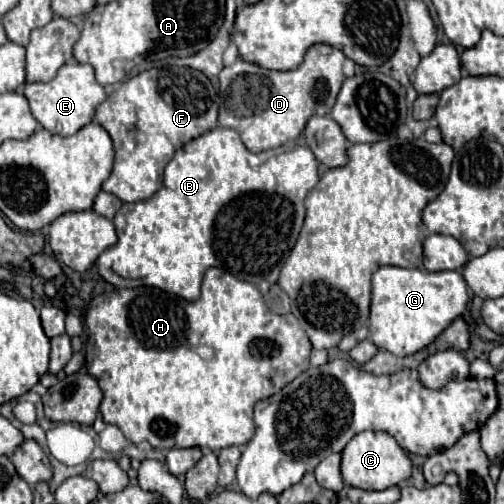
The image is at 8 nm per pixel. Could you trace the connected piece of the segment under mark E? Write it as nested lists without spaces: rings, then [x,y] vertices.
[[[77,61],[65,63],[57,71],[57,77],[47,81],[47,83],[31,83],[31,81],[27,81],[25,89],[23,89],[23,95],[27,97],[31,113],[39,121],[39,125],[45,127],[47,131],[51,131],[55,135],[63,135],[63,137],[73,135],[81,127],[91,123],[93,115],[95,115],[95,107],[99,103],[103,103],[105,97],[107,97],[103,87],[95,81],[93,67],[91,65],[81,65]]]

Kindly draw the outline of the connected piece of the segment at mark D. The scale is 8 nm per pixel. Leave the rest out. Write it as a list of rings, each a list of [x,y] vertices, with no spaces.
[[[323,43],[309,47],[303,63],[293,71],[269,71],[239,59],[219,73],[221,125],[235,129],[243,145],[253,153],[275,149],[297,139],[311,115],[327,115],[335,105],[337,93],[345,81],[343,61],[343,51]]]

